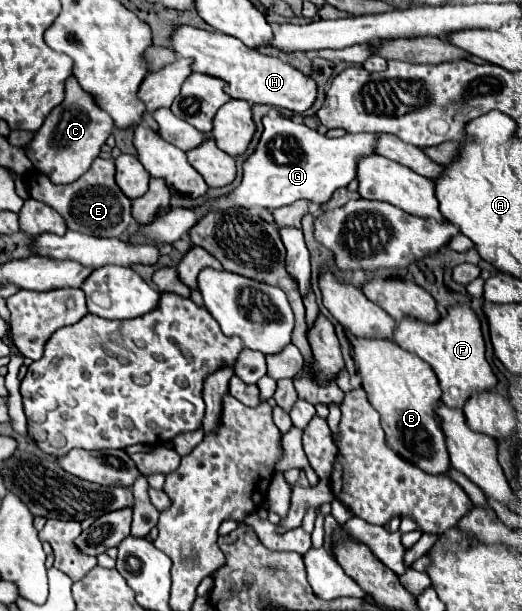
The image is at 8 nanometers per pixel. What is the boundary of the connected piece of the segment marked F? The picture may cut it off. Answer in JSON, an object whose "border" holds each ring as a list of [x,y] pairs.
{"border":[[[466,304],[450,306],[448,312],[432,324],[414,318],[402,318],[394,328],[394,340],[432,366],[442,388],[442,402],[450,408],[462,408],[474,390],[494,390],[496,386],[496,376],[492,374],[492,368],[484,356],[480,320]]]}

